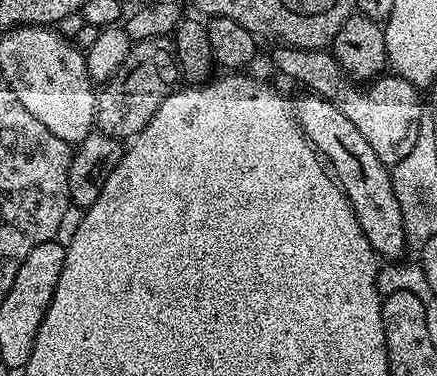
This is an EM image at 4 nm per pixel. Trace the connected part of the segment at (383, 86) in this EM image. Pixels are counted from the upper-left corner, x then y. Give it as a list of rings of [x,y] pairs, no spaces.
[[[283,45],[275,49],[277,51],[273,53],[272,59],[277,69],[286,78],[301,83],[311,94],[320,95],[342,109],[342,114],[350,117],[354,129],[366,137],[370,149],[378,153],[378,161],[385,163],[389,169],[401,163],[411,151],[417,150],[416,138],[420,135],[420,95],[416,92],[419,91],[417,84],[408,82],[407,78],[399,74],[385,73],[364,86],[345,75],[331,50],[307,51],[301,47]]]

